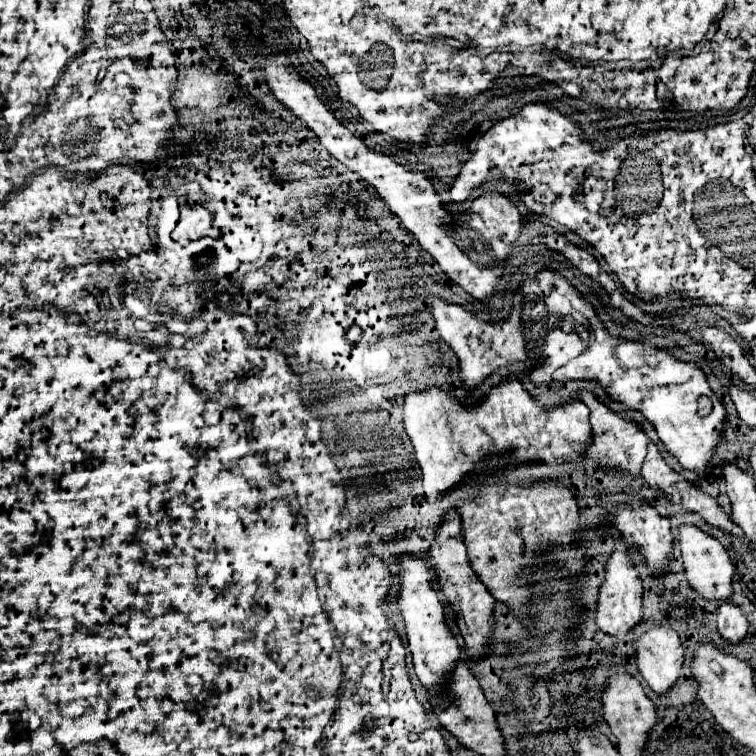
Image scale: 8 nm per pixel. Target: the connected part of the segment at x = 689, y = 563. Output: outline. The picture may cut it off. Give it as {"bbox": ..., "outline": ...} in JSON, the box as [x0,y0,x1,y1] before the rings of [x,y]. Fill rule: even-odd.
{"bbox":[678,523,734,601],"outline":[[[680,523],[678,525],[678,543],[682,549],[682,561],[684,561],[684,571],[690,581],[690,585],[704,595],[706,599],[716,599],[716,601],[726,601],[732,595],[732,575],[734,567],[730,563],[728,551],[722,547],[722,543],[712,537],[710,533],[702,531],[696,525]]]}

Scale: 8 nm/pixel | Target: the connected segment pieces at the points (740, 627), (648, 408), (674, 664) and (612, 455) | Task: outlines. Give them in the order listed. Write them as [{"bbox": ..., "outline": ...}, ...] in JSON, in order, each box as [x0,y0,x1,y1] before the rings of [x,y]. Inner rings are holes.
[{"bbox":[716,601,750,643],"outline":[[[728,601],[722,603],[716,611],[716,617],[718,617],[718,631],[724,639],[728,639],[730,643],[738,643],[746,637],[750,623],[742,613],[740,605]]]},{"bbox":[586,321,726,477],"outline":[[[602,321],[600,329],[592,331],[592,337],[594,339],[590,339],[586,351],[586,379],[600,381],[612,399],[618,399],[632,409],[640,409],[644,417],[656,425],[660,441],[680,461],[680,465],[696,471],[700,477],[706,475],[712,449],[724,429],[726,409],[712,393],[700,365],[680,361],[670,355],[668,349],[652,347],[648,341],[612,337]],[[700,395],[708,395],[714,403],[712,413],[706,417],[696,413],[696,399]]]},{"bbox":[632,625,684,693],"outline":[[[650,625],[632,643],[632,649],[634,649],[634,657],[636,657],[638,671],[644,677],[644,681],[650,685],[652,691],[662,693],[662,691],[670,689],[678,677],[682,677],[680,667],[682,667],[682,661],[684,661],[684,649],[680,645],[678,633],[670,625]]]},{"bbox":[578,391,648,475],"outline":[[[578,391],[580,401],[584,401],[590,409],[590,427],[592,427],[592,443],[588,445],[588,457],[598,461],[606,467],[620,467],[624,471],[630,471],[632,475],[640,473],[642,461],[646,457],[646,445],[648,437],[642,431],[642,427],[636,421],[624,419],[620,413],[612,411],[604,401],[600,401],[590,391]]]}]

